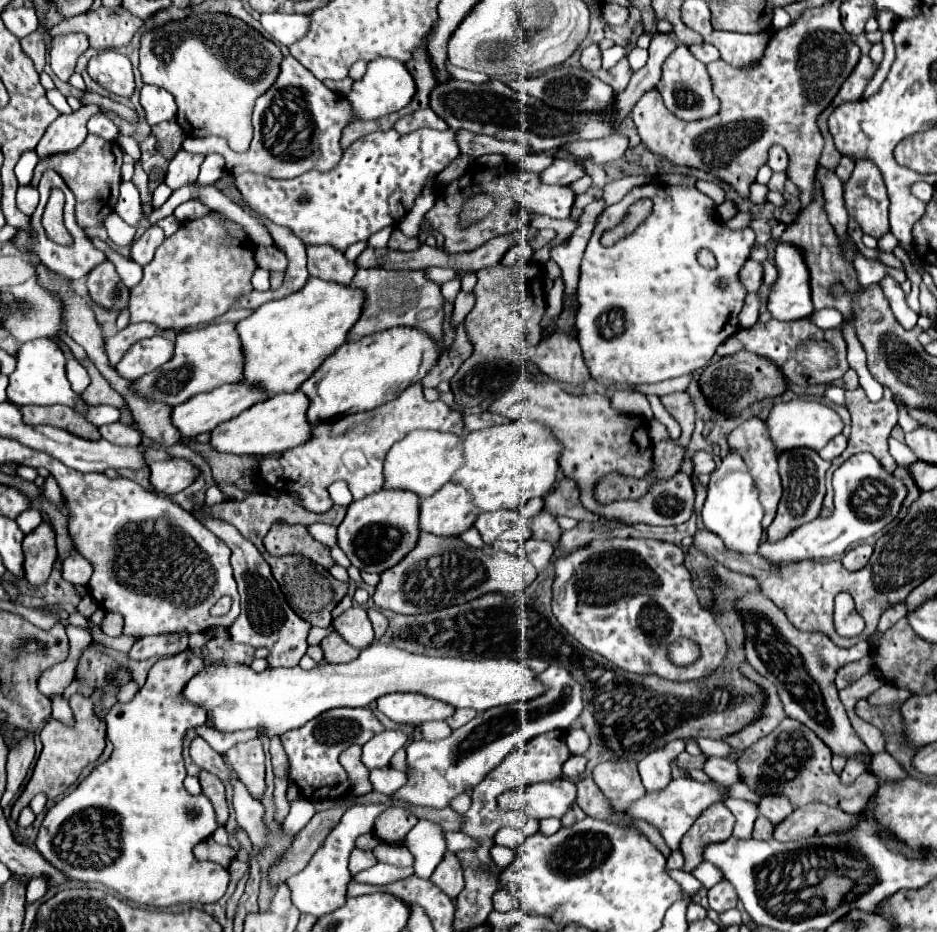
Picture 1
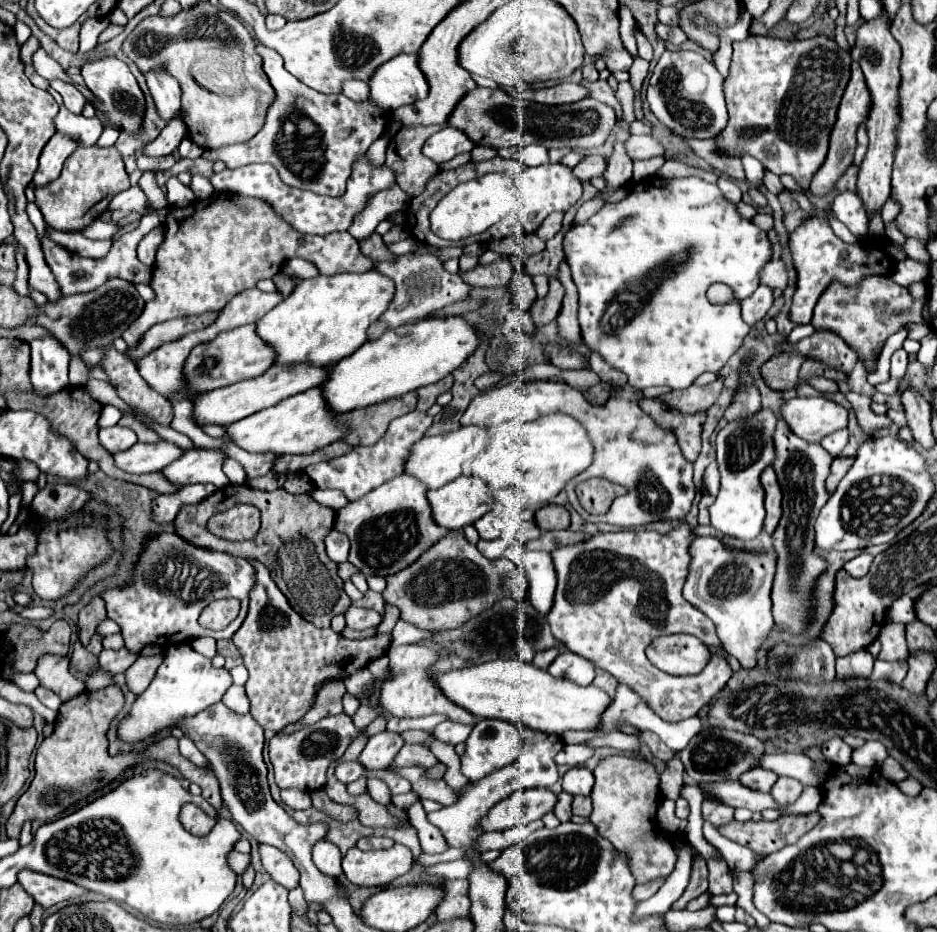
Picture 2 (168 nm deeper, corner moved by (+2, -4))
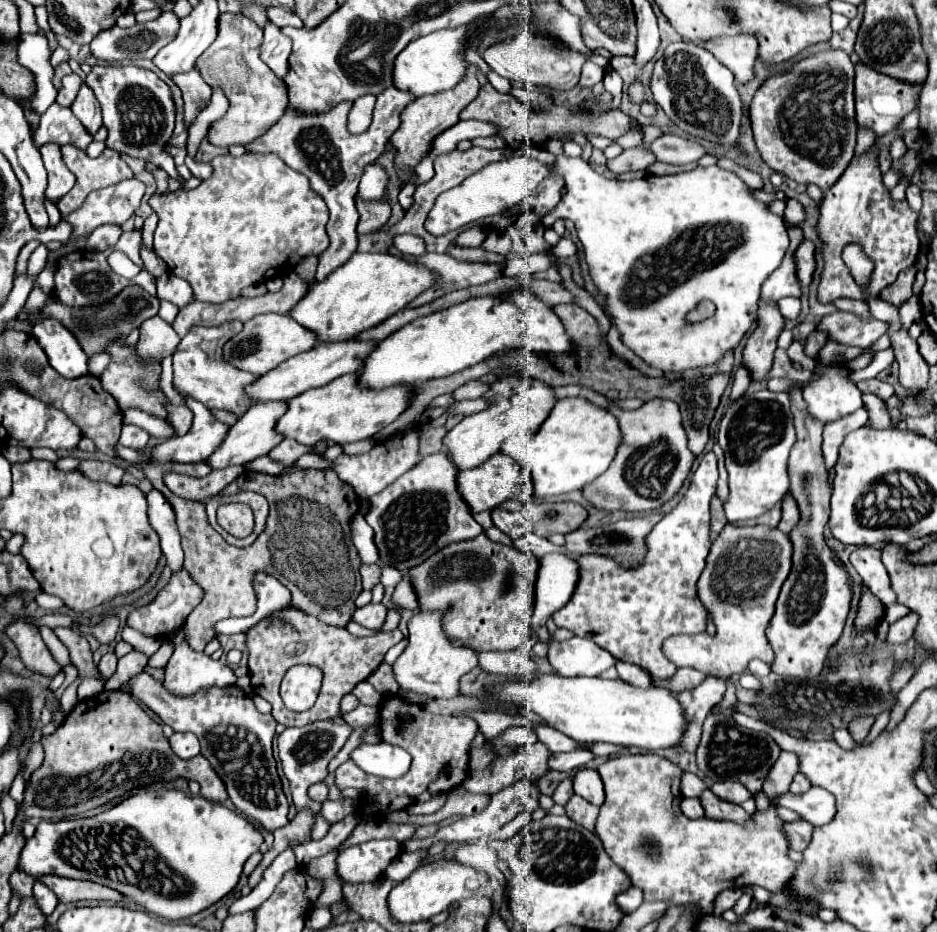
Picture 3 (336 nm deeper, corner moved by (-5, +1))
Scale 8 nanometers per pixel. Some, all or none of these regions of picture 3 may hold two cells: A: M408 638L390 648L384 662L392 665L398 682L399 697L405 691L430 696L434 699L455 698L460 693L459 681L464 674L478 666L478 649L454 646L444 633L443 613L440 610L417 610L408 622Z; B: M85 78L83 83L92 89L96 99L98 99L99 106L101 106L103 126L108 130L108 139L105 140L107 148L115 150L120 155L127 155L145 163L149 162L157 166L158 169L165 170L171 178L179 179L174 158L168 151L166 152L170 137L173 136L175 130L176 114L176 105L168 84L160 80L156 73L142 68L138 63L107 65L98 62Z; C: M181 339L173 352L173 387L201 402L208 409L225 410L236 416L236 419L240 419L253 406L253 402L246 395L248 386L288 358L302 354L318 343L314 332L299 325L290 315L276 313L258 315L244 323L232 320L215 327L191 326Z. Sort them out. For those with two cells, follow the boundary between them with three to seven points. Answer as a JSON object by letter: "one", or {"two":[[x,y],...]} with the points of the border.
{"A":{"two":[[408,638],[406,646],[393,664]]},"B":"one","C":{"two":[[243,323],[238,333],[222,347],[222,355],[231,364],[259,376]]}}

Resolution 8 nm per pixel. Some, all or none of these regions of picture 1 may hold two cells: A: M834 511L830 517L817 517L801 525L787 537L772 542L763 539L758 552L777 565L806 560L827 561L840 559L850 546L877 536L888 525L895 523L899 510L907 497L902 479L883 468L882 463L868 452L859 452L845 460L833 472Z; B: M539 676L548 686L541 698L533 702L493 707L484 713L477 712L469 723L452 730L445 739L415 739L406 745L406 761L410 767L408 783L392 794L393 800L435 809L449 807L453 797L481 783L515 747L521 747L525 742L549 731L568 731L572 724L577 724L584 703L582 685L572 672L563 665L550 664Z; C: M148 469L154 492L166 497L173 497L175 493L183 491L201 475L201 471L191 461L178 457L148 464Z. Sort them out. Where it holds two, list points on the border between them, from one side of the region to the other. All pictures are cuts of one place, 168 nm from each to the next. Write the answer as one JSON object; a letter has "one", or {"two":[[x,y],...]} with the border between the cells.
{"A":"one","B":"one","C":"one"}

